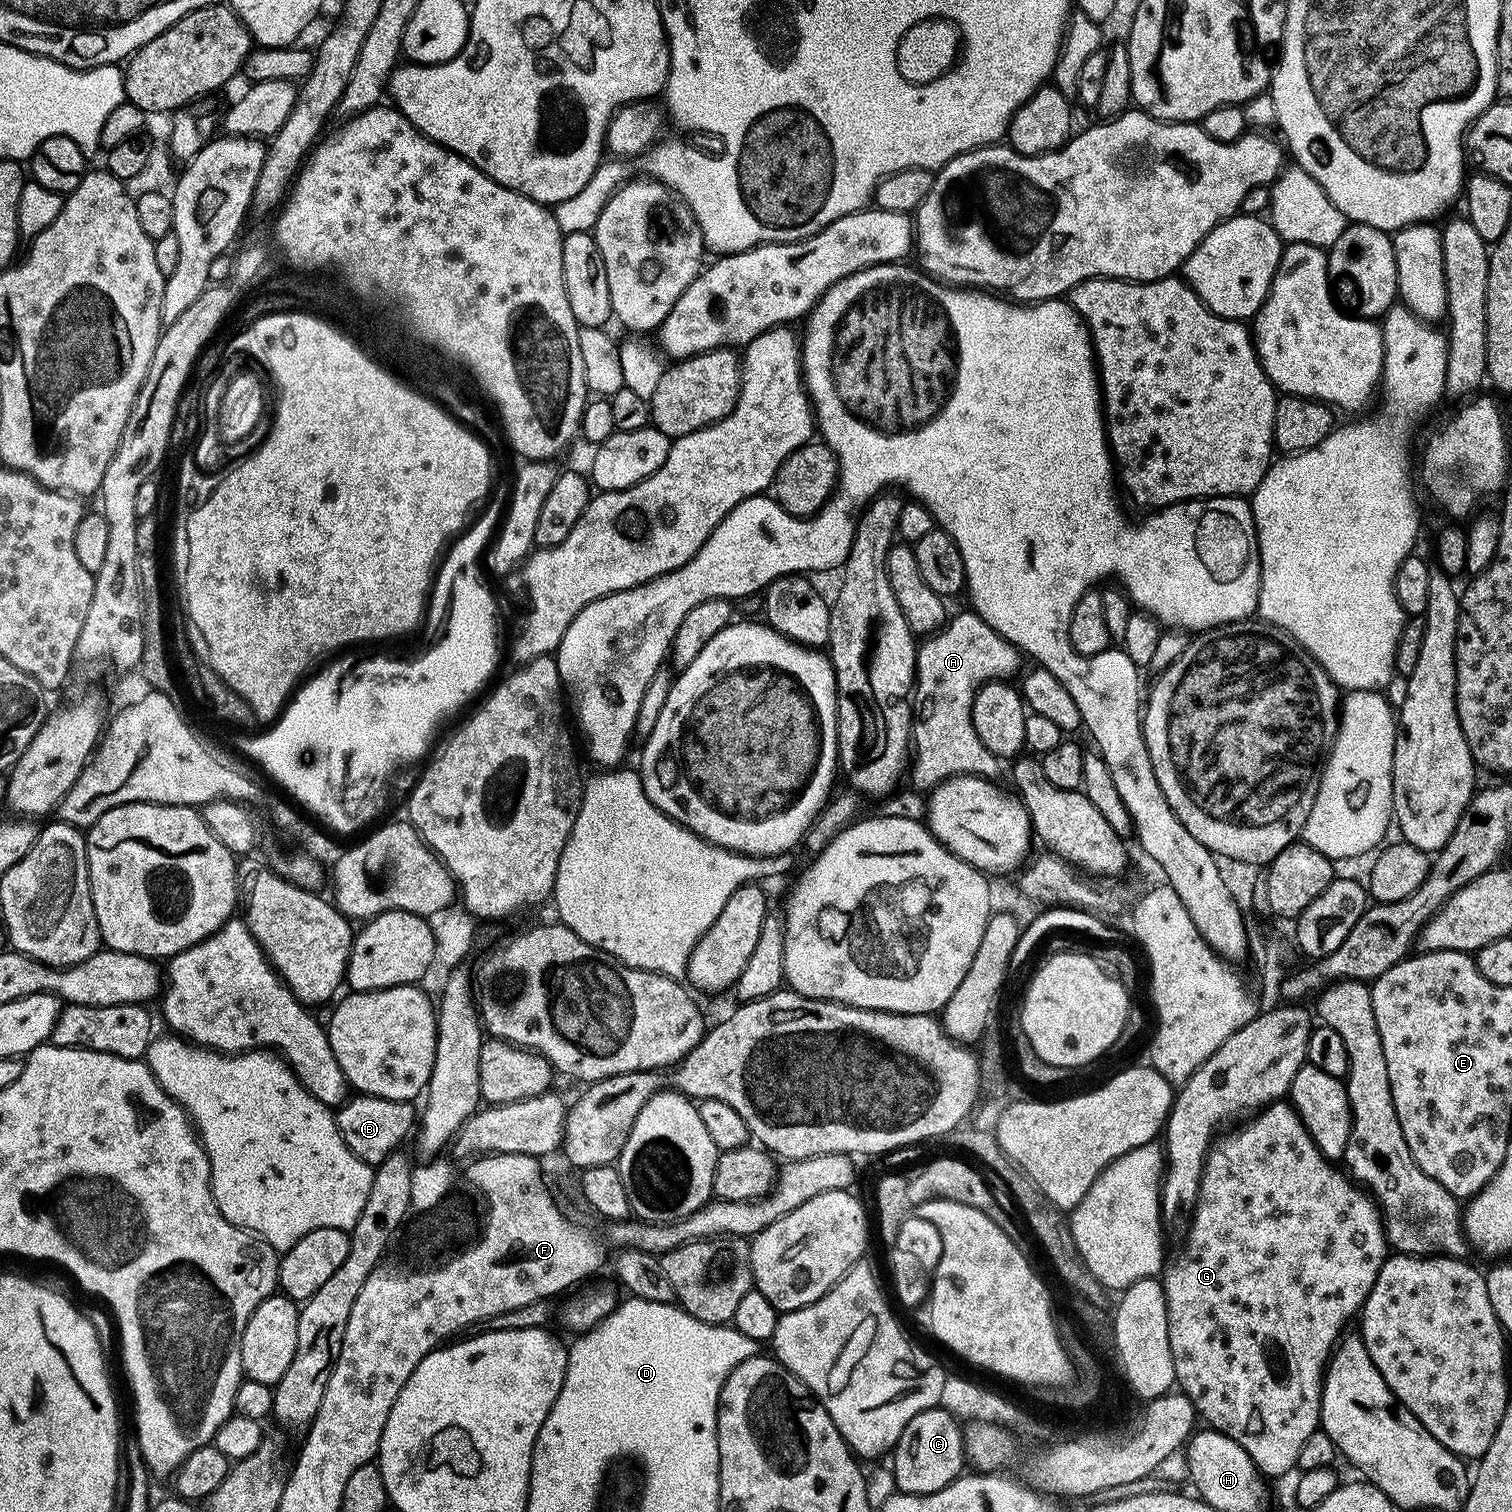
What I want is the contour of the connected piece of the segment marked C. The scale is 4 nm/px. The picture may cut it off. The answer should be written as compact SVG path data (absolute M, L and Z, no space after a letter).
M937 1406L918 1414L902 1434L891 1457L896 1484L906 1496L933 1496L950 1487L966 1472L965 1429L961 1421Z

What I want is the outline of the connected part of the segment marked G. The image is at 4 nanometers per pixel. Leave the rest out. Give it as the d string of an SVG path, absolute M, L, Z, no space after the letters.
M1291 1103L1269 1104L1253 1120L1256 1121L1246 1125L1241 1132L1232 1132L1229 1136L1221 1135L1213 1143L1204 1164L1200 1194L1191 1213L1192 1225L1188 1228L1184 1253L1173 1264L1171 1261L1165 1267L1162 1283L1168 1299L1170 1350L1174 1354L1179 1391L1192 1400L1197 1413L1203 1419L1205 1416L1215 1431L1238 1442L1238 1446L1242 1446L1242 1450L1250 1454L1250 1458L1265 1477L1284 1476L1291 1468L1293 1470L1297 1467L1303 1444L1321 1427L1320 1407L1328 1365L1345 1335L1344 1327L1363 1313L1374 1290L1374 1282L1378 1282L1378 1274L1382 1274L1382 1266L1390 1258L1390 1245L1388 1234L1384 1230L1384 1218L1375 1199L1343 1171L1340 1173L1336 1169L1337 1165L1320 1153L1312 1133Z

